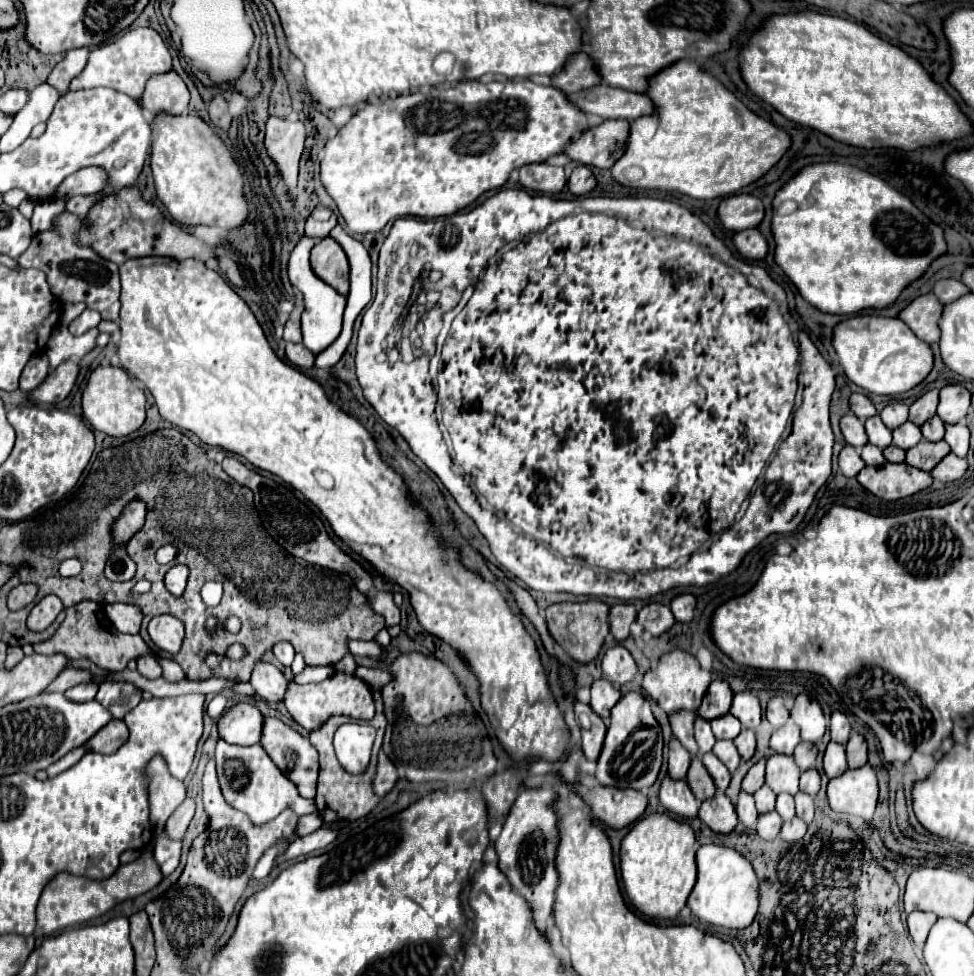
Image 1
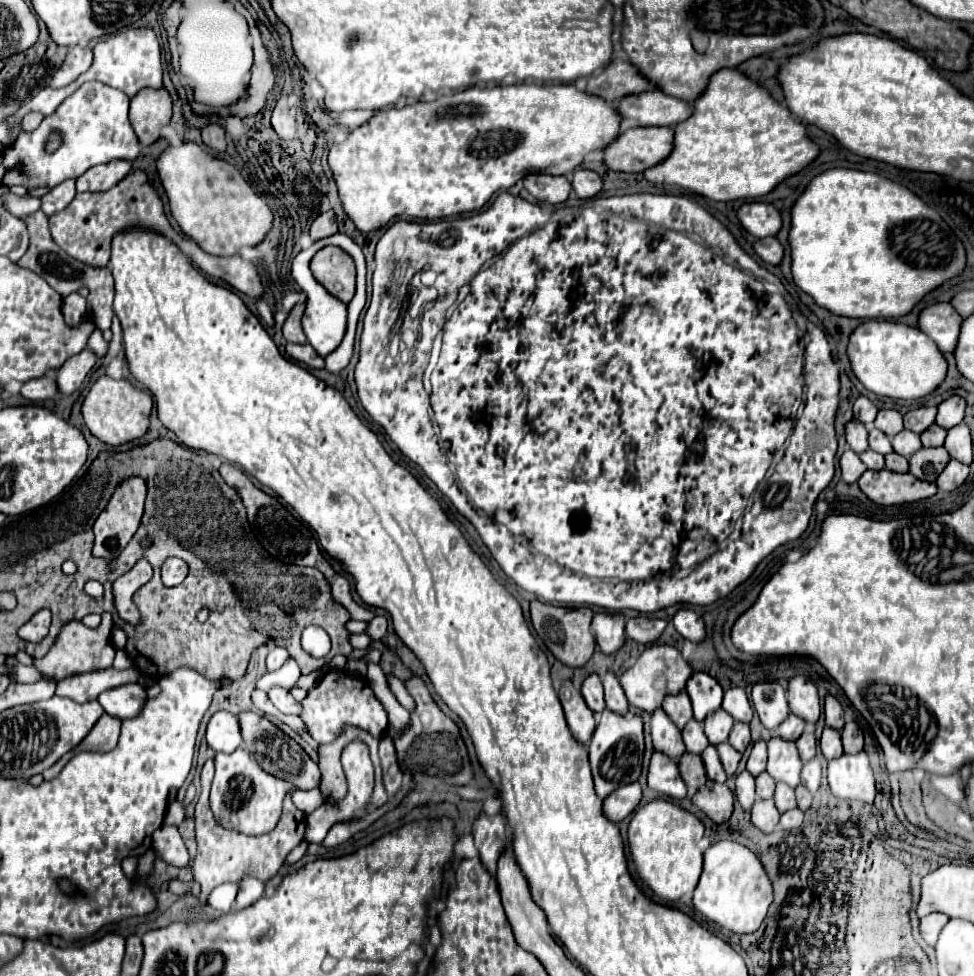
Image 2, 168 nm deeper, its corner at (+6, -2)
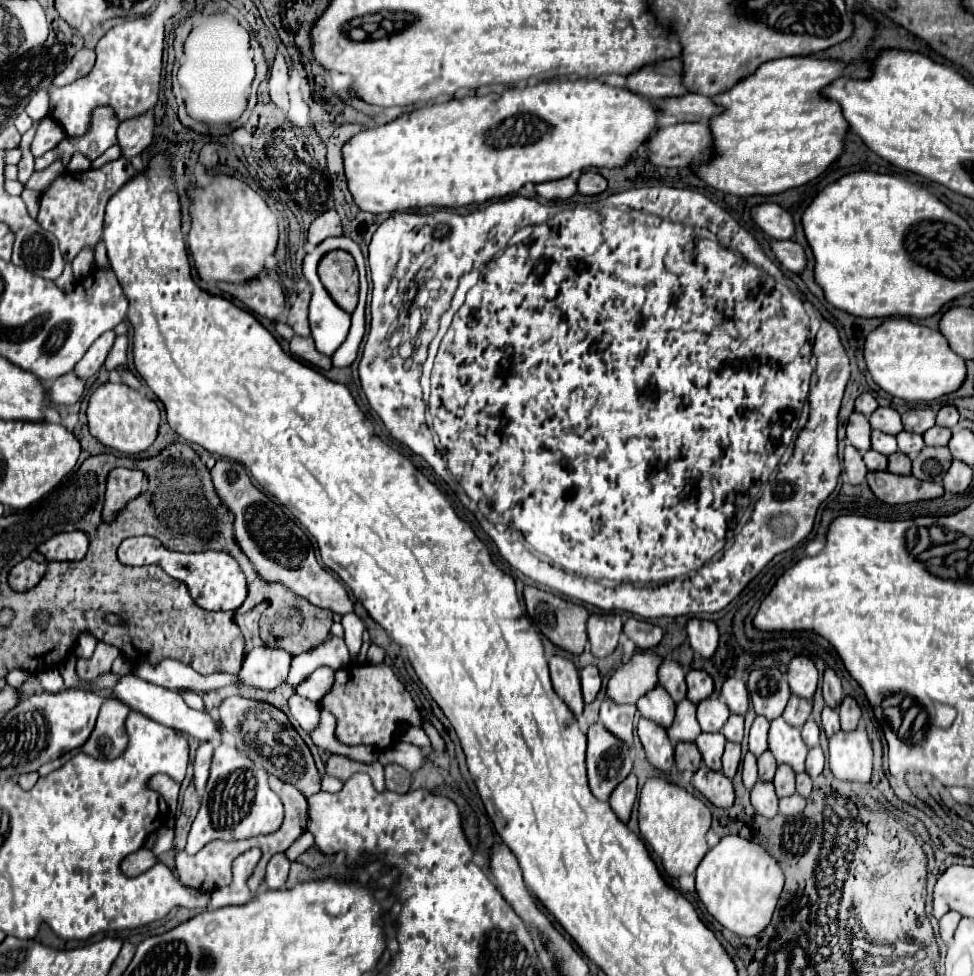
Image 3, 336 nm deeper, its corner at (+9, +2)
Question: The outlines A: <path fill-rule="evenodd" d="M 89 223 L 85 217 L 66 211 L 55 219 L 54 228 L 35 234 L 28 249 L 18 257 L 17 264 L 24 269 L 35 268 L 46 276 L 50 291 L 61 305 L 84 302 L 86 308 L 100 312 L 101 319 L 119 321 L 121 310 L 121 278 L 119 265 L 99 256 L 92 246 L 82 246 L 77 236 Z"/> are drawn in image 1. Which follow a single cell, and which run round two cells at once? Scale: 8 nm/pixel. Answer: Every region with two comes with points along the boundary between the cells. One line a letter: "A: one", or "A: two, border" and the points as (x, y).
A: one

